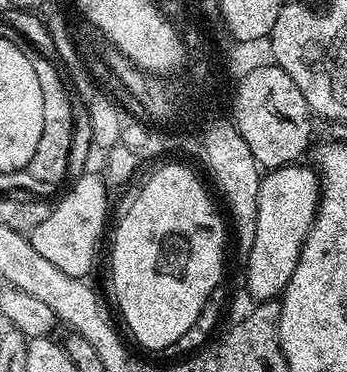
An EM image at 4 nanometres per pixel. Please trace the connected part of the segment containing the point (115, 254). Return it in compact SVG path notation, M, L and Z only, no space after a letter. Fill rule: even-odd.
M163 166L160 170L155 170L147 178L147 183L139 190L139 195L132 200L127 206L127 211L119 218L119 223L115 226L115 243L111 246L111 286L115 289L115 302L118 317L123 317L122 325L131 329L131 334L144 346L147 350L166 351L167 347L173 344L173 340L177 340L180 336L185 336L185 332L189 332L189 328L193 328L193 324L197 320L197 316L201 316L201 308L205 308L205 304L216 293L215 289L219 286L219 281L223 278L223 245L226 244L227 238L229 242L229 234L223 231L223 222L225 226L225 218L215 211L215 206L211 203L211 198L207 195L205 187L199 183L199 178L187 166Z

